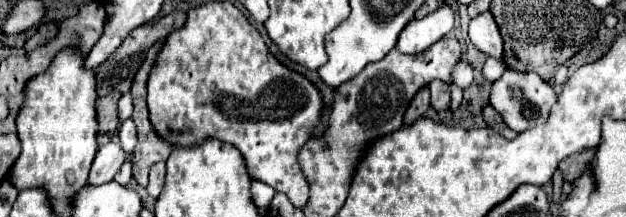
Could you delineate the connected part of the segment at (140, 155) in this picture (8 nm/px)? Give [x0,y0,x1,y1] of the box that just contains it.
[132,40,172,188]

